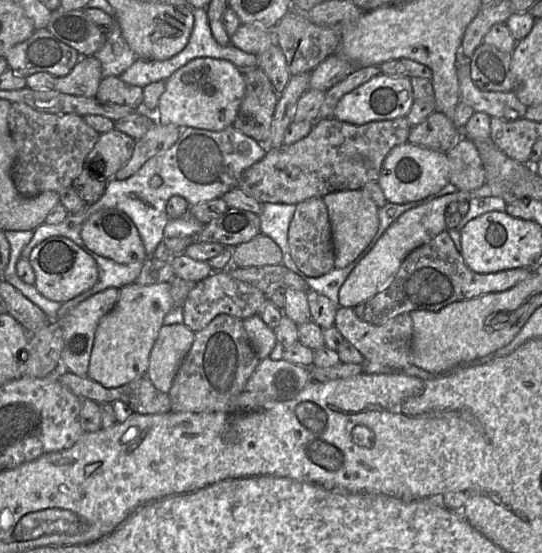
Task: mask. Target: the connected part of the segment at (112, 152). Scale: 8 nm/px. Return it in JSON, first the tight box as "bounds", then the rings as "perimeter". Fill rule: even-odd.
{"bounds":[86,128,136,180],"perimeter":[[[113,128],[102,133],[86,158],[86,166],[109,180],[132,157],[136,140]]]}

